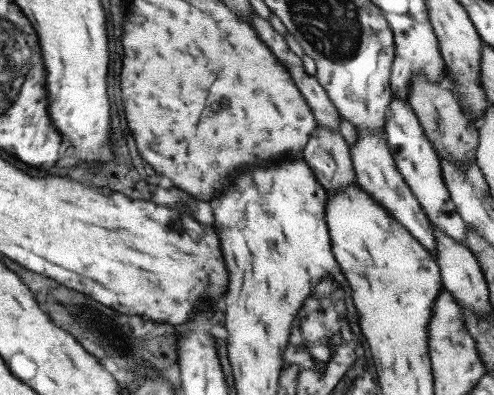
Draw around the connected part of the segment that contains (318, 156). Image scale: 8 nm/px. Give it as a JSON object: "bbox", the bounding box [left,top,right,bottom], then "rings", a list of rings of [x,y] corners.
{"bbox":[305,125,355,192],"rings":[[[316,125],[307,144],[305,156],[309,168],[326,192],[336,192],[355,181],[349,145],[339,131]]]}

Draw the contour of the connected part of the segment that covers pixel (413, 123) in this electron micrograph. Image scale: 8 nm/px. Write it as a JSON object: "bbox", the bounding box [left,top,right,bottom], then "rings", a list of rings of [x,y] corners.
{"bbox":[383,97,465,244],"rings":[[[392,97],[389,101],[383,133],[397,171],[403,177],[405,184],[409,186],[426,218],[433,225],[437,225],[443,234],[456,242],[460,242],[460,244],[464,244],[465,225],[457,215],[455,206],[450,200],[441,178],[438,156],[435,154],[435,149],[431,146],[429,139],[425,137],[425,133],[423,133],[423,129],[421,129],[421,125],[419,125],[419,121],[417,121],[417,117],[413,114],[413,109],[407,100],[403,101],[399,97]]]}

